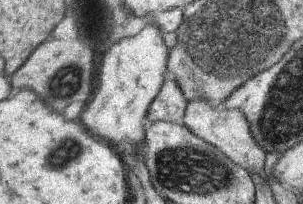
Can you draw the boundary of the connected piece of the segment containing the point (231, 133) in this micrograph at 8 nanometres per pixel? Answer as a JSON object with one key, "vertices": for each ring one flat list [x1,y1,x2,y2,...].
{"vertices":[[200,98,200,100,192,100,192,102,187,102,186,114,184,114,183,124,186,128,193,132,200,140,216,146,220,152,226,154,226,158,232,162,232,164,240,164,246,174,252,176,252,172,260,174,263,176,264,172,264,159,266,154,264,150,258,146,258,142,254,140,252,132,250,132,250,127,244,114,240,110,228,110,224,108,223,105,214,108,208,104,208,100]]}

